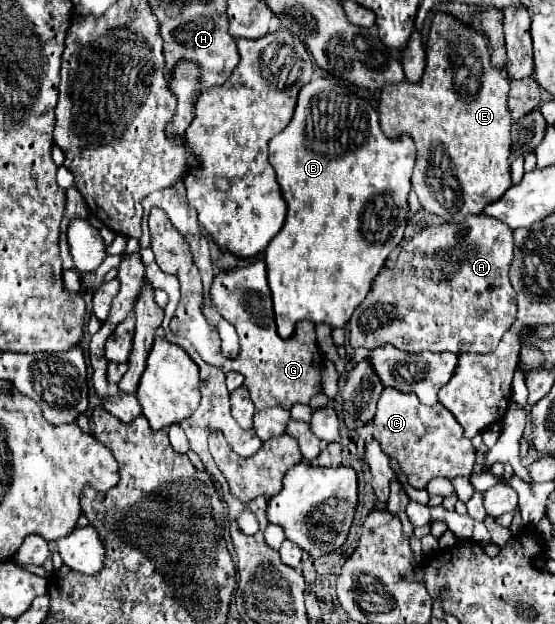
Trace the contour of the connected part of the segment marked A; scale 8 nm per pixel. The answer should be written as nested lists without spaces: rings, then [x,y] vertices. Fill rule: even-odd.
[[[484,213],[470,215],[460,225],[442,223],[422,229],[400,249],[398,261],[378,273],[364,303],[354,311],[350,319],[350,345],[372,351],[390,343],[408,353],[452,351],[460,355],[468,351],[494,351],[518,315],[516,291],[510,283],[514,247],[514,231]]]

